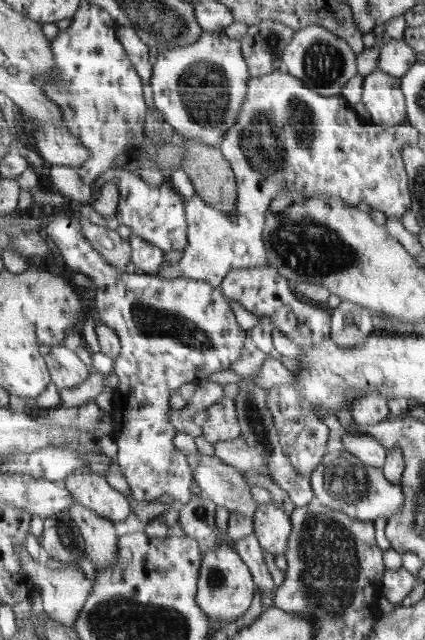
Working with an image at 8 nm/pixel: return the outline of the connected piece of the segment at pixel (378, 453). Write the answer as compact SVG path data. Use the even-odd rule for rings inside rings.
M327 413L322 422L339 437L343 450L358 459L361 465L381 468L385 466L388 451L377 439L371 436L347 434L334 414Z

